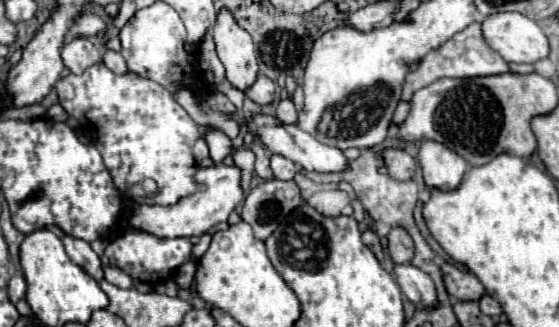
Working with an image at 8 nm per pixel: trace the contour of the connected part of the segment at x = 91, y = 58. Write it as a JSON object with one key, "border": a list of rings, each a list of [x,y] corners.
{"border":[[[75,37],[71,43],[67,43],[61,51],[63,63],[71,73],[83,73],[87,67],[101,61],[101,51],[87,39],[87,37]]]}

